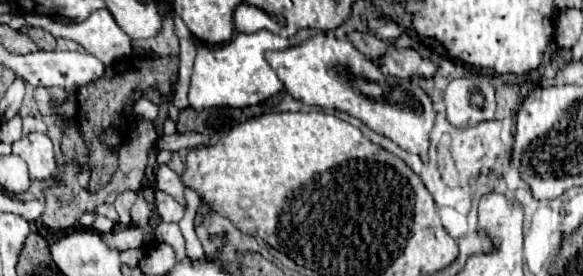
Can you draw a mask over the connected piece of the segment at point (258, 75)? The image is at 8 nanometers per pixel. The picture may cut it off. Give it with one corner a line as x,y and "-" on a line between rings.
260,30
254,34
238,34
228,44
220,48
210,48
206,44
196,46
196,60
194,60
194,74
190,82
190,108
244,108
264,102
266,98
284,90
284,84
272,72
266,52
268,50
288,50
292,44
288,38
276,36
268,30

